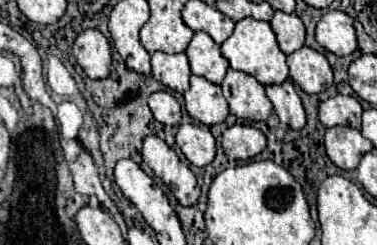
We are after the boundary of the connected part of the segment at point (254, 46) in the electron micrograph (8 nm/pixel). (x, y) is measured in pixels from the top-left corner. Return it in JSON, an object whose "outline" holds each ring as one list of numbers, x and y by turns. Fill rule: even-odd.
{"outline":[[244,18,236,22,232,36,222,44,222,56,228,58,230,68,252,74,262,84,282,84,288,80,286,54,280,50,270,22,254,20,254,18]]}

